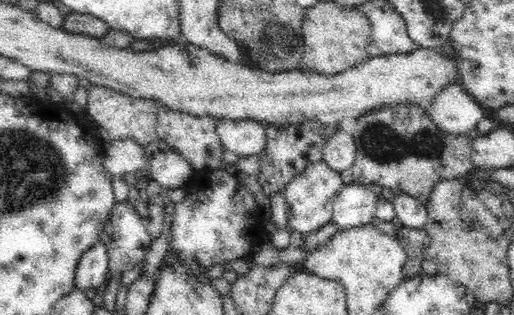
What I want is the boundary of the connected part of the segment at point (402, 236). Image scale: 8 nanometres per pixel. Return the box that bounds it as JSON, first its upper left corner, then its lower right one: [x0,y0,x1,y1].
[395,225,429,278]

